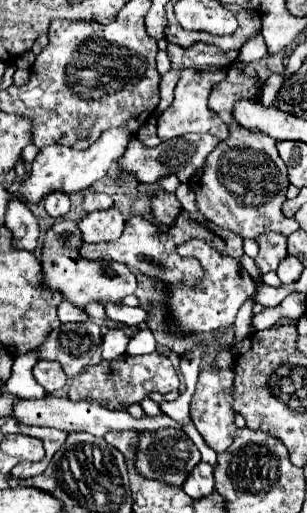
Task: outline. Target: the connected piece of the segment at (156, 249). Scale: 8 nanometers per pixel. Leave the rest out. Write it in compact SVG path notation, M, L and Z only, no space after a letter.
M181 212L175 220L173 226L169 226L167 230L161 230L157 224L149 224L149 220L141 218L141 216L131 216L127 220L125 232L119 240L113 242L101 242L101 244L83 244L81 248L81 256L91 258L91 260L115 260L121 262L125 266L129 266L131 270L139 270L141 274L161 282L161 284L187 284L187 286L197 286L203 278L203 266L195 260L195 258L181 258L177 254L177 246L181 246L185 240L203 240L207 242L211 248L215 248L221 256L231 256L235 260L239 260L245 252L243 252L243 238L237 236L231 230L225 230L205 218L199 216L189 216L187 212Z

